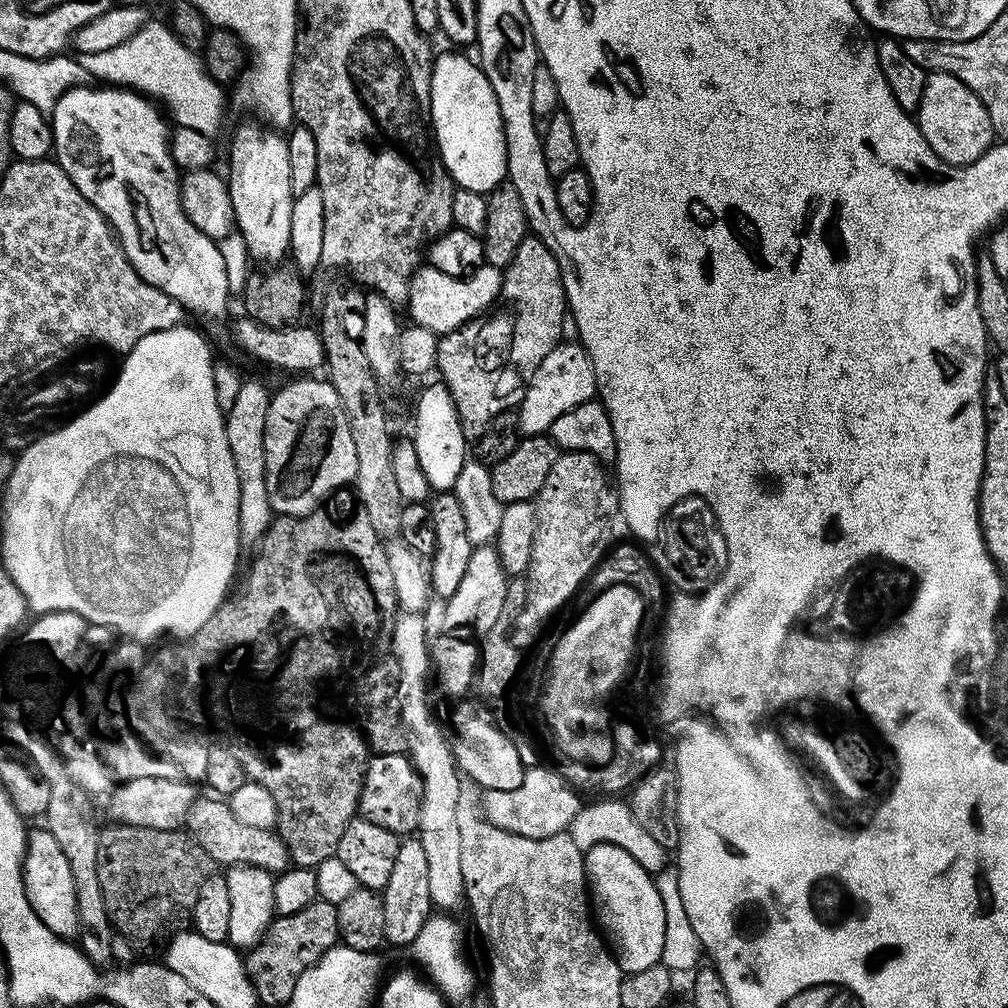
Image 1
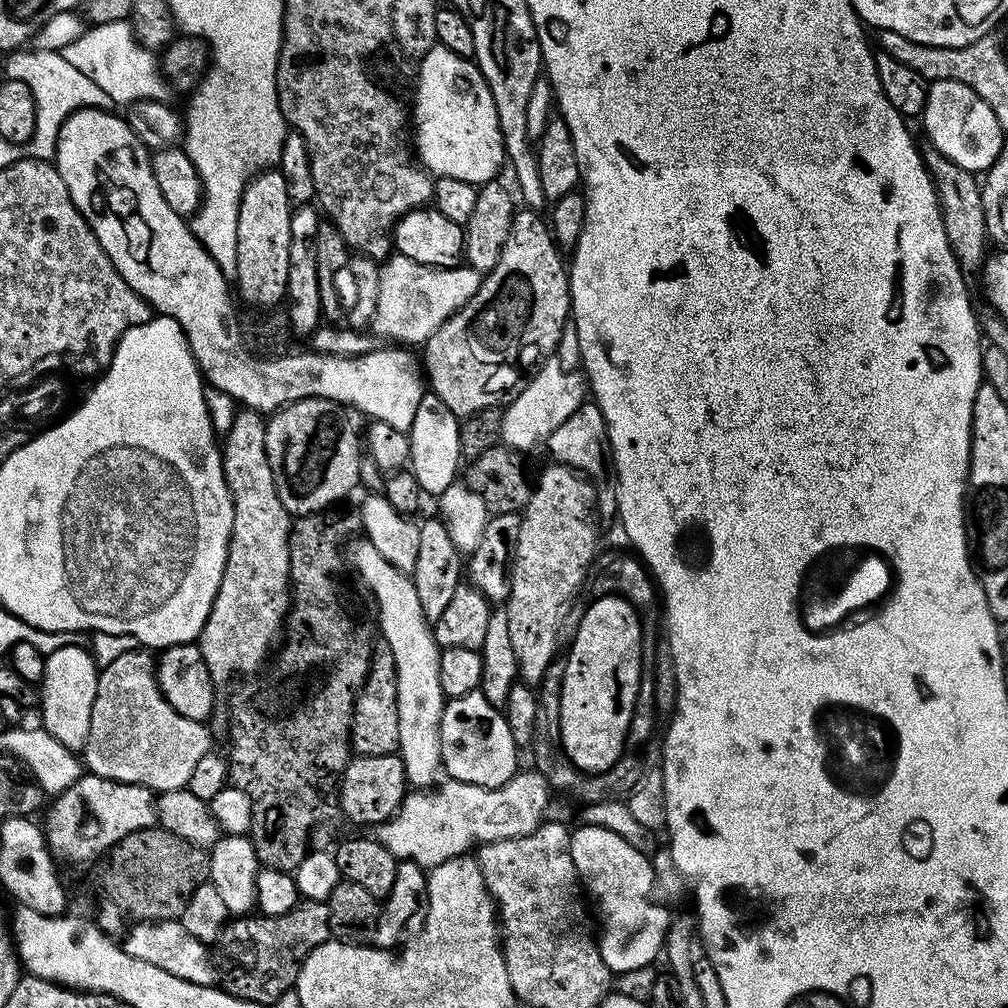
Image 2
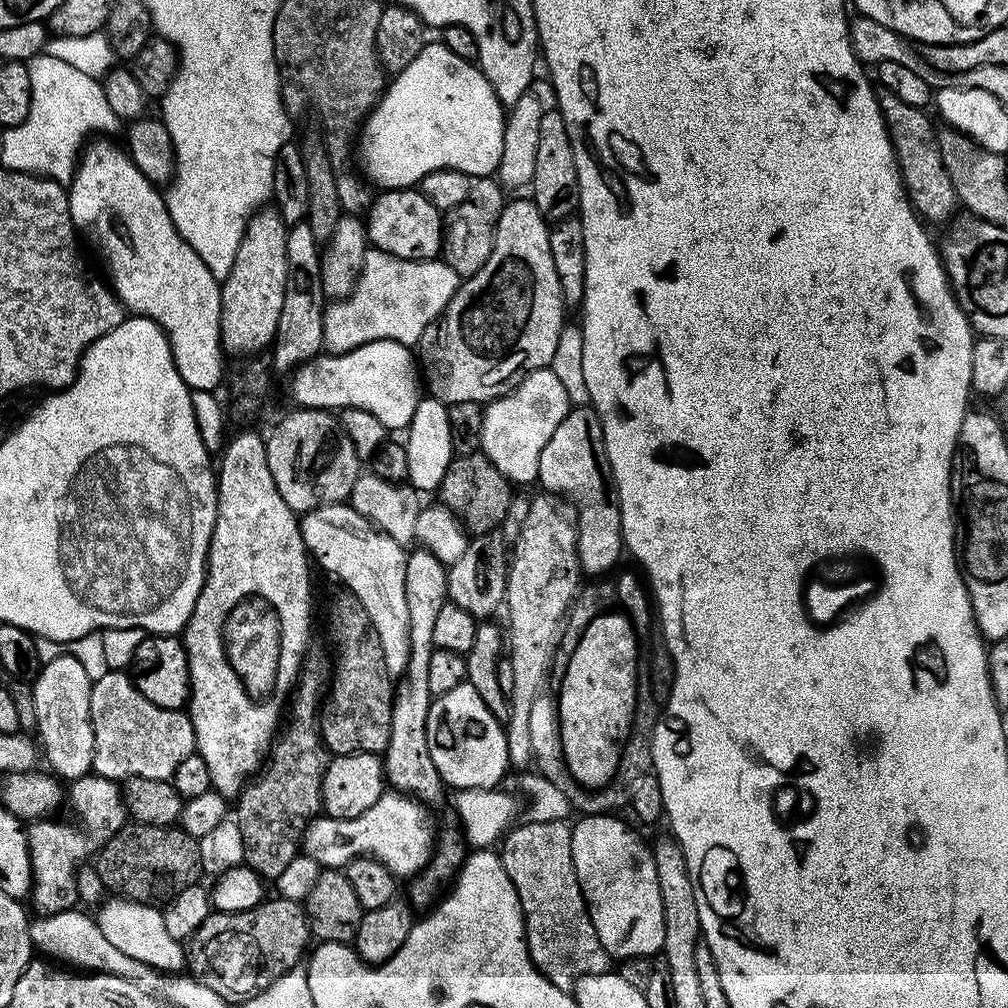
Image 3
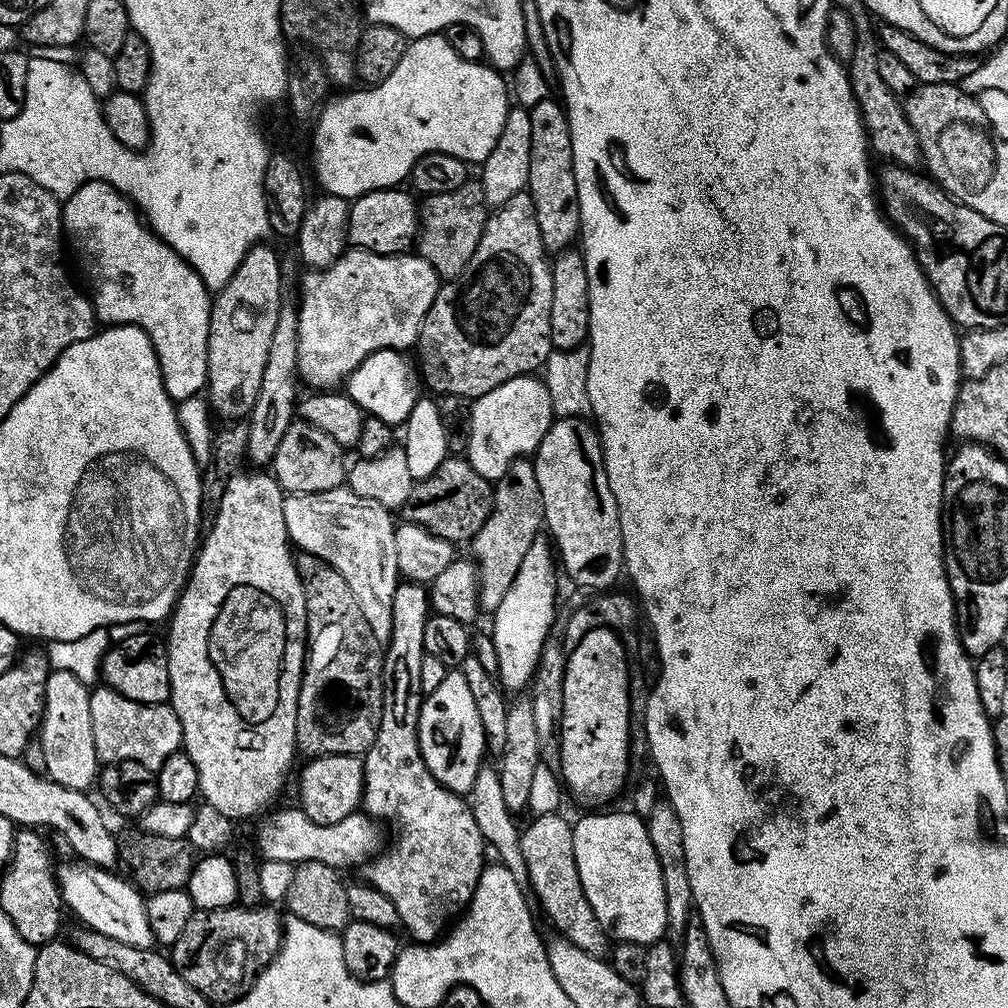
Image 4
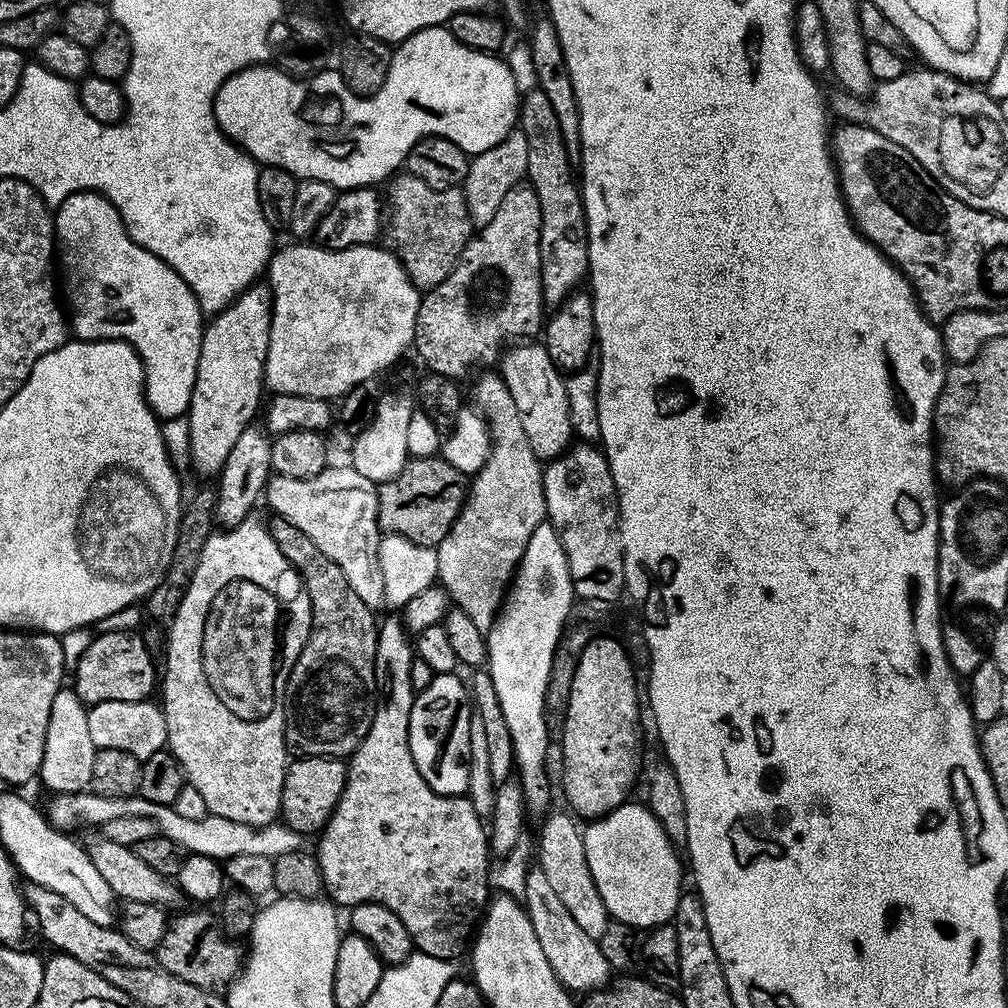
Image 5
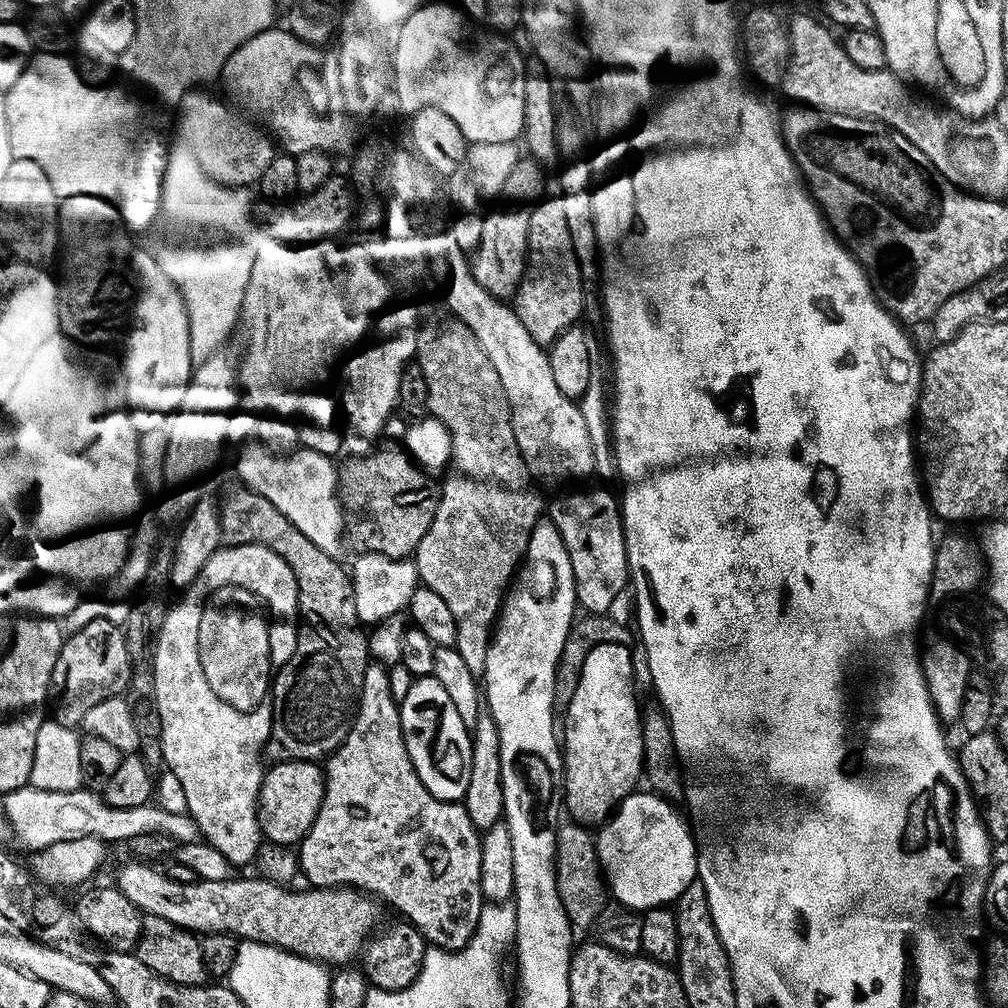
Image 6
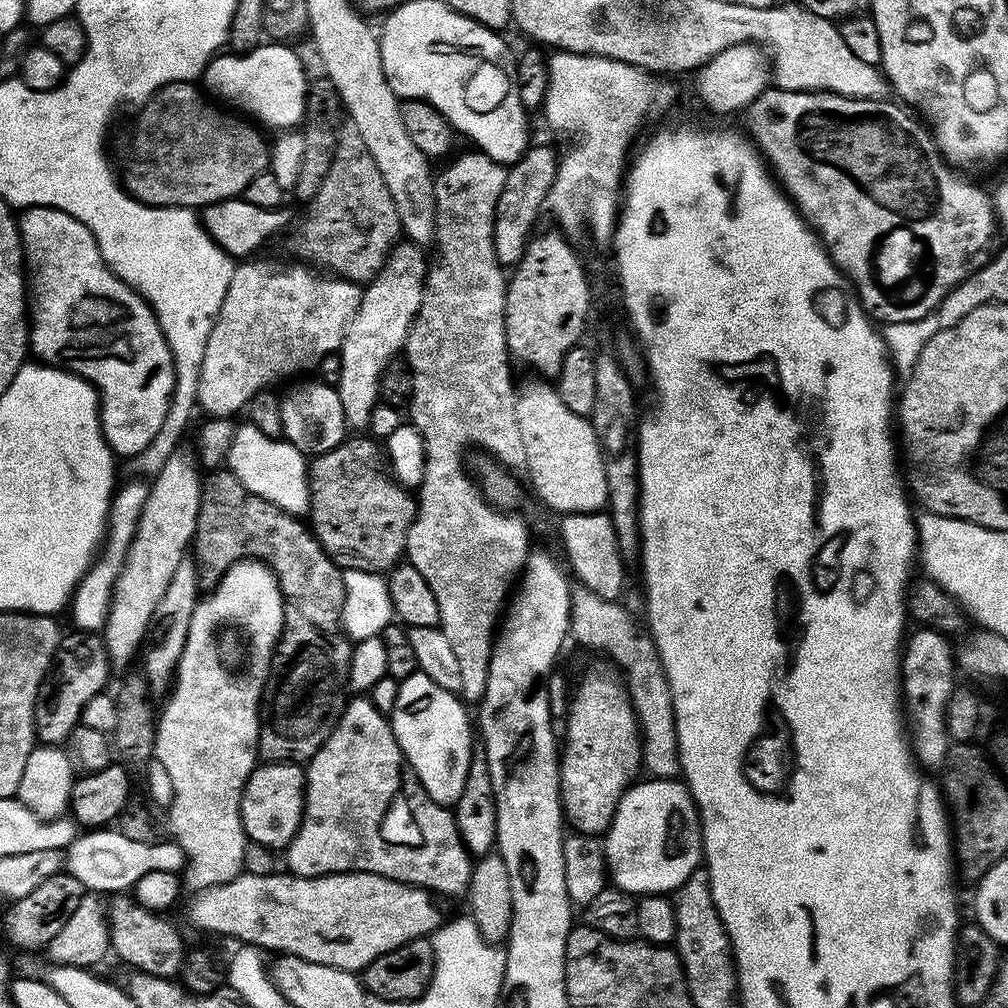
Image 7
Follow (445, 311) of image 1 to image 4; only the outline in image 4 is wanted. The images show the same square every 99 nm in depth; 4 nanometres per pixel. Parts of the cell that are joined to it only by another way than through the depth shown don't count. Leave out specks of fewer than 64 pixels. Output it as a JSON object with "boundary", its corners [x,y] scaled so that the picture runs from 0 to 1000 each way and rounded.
{"boundary":[[[346,245],[340,252],[333,257],[325,266],[316,268],[309,268],[302,274],[302,283],[298,286],[298,298],[296,297],[296,313],[298,315],[298,368],[297,376],[307,381],[310,387],[329,387],[334,383],[340,382],[346,371],[367,351],[371,351],[380,345],[391,345],[394,347],[405,347],[405,344],[412,342],[418,336],[417,324],[423,315],[423,312],[427,308],[427,304],[431,300],[434,290],[438,285],[438,279],[433,273],[431,264],[427,264],[427,260],[423,256],[419,256],[415,252],[398,252],[395,254],[380,254],[379,252],[371,252],[367,248],[359,248],[358,246]]]}

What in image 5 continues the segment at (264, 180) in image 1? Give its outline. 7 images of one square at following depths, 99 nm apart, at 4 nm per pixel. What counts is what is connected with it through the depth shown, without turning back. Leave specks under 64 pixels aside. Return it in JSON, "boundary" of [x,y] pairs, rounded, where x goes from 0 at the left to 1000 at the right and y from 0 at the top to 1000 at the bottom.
{"boundary":[[[265,281],[249,282],[239,294],[228,304],[224,304],[213,311],[203,320],[200,339],[198,340],[198,354],[196,355],[196,371],[192,379],[192,387],[186,407],[187,422],[188,423],[188,450],[189,463],[194,464],[198,472],[217,473],[222,464],[228,446],[232,446],[232,438],[240,427],[255,416],[254,408],[259,408],[258,392],[264,389],[262,380],[262,360],[268,343],[268,323],[270,322],[270,287]]]}

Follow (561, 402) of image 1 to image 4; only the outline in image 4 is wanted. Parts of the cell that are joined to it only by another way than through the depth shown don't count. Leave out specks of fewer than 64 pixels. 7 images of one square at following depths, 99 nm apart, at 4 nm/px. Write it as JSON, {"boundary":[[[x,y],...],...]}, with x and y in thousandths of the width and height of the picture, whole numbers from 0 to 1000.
{"boundary":[[[528,371],[512,373],[498,383],[490,383],[490,387],[471,394],[467,402],[468,426],[462,455],[478,474],[489,478],[501,475],[513,454],[524,454],[531,449],[550,416],[546,387],[539,376]]]}

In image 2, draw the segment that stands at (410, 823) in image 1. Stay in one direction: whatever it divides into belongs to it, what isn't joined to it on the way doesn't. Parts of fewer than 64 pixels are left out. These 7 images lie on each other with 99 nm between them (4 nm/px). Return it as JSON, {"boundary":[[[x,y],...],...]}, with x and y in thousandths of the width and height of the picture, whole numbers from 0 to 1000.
{"boundary":[[[396,749],[387,750],[353,750],[346,753],[337,770],[335,789],[337,804],[342,814],[349,817],[381,817],[397,803],[406,781],[401,758]]]}

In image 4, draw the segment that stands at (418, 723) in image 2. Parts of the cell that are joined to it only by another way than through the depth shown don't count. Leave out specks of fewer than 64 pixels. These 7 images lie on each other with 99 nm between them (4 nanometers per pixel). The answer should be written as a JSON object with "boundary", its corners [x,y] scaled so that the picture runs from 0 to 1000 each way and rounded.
{"boundary":[[[344,482],[322,488],[296,488],[282,493],[286,535],[298,548],[319,554],[351,585],[351,593],[371,625],[371,633],[384,637],[389,628],[391,585],[398,574],[390,509],[379,498],[361,494]]]}

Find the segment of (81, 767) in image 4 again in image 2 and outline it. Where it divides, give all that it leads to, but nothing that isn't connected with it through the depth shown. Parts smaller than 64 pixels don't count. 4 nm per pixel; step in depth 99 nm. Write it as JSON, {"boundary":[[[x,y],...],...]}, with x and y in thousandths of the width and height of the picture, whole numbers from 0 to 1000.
{"boundary":[[[77,640],[62,641],[46,651],[44,656],[44,674],[39,680],[40,697],[38,707],[43,722],[62,740],[72,744],[82,743],[89,727],[90,705],[93,701],[94,685],[97,684],[97,659],[86,642]]]}

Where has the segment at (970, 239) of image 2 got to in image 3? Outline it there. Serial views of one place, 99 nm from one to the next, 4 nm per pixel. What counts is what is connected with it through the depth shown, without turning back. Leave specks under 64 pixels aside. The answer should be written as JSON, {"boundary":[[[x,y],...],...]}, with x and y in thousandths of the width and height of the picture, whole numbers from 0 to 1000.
{"boundary":[[[874,90],[871,98],[881,126],[881,135],[889,150],[889,160],[893,163],[893,175],[897,178],[897,187],[901,189],[905,205],[922,223],[939,223],[949,213],[947,210],[948,206],[950,207],[950,197],[946,181],[938,169],[938,161],[935,159],[931,127],[925,124],[918,108],[899,105],[899,101],[895,101],[895,97],[887,97],[887,93]]]}

